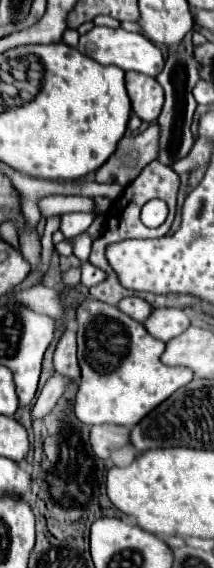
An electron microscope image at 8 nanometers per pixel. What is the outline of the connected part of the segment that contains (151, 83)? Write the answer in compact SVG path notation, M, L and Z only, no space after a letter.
M135 71L125 73L125 87L131 99L131 109L141 121L155 121L163 107L163 89L153 77Z

